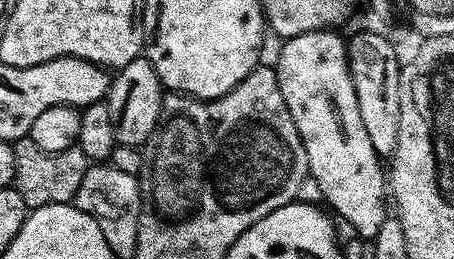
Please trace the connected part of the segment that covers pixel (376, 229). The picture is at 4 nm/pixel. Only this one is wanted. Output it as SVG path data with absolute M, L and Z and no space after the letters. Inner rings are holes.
M327 29L285 40L281 44L282 52L278 55L276 70L280 93L284 93L284 105L288 105L292 121L296 121L296 129L308 157L309 178L320 185L325 206L339 220L342 218L359 235L355 235L359 240L373 241L376 233L380 233L380 225L384 225L388 217L388 179L384 174L383 160L376 149L372 149L372 140L368 138L364 124L360 122L360 105L356 101L356 89L350 76L350 61L346 56L347 40L341 39L338 34L337 30Z

